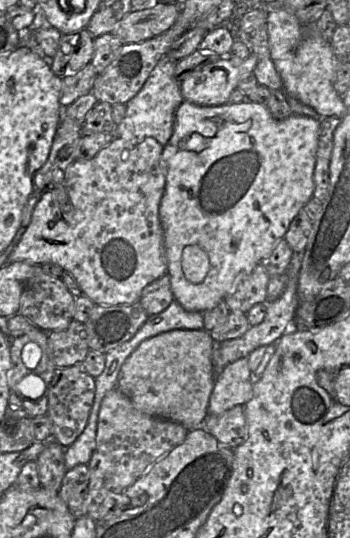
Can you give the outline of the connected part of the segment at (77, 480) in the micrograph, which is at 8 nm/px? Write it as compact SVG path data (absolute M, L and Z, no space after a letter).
M87 464L67 470L58 491L59 497L75 519L83 516L83 505L88 493L89 469Z

